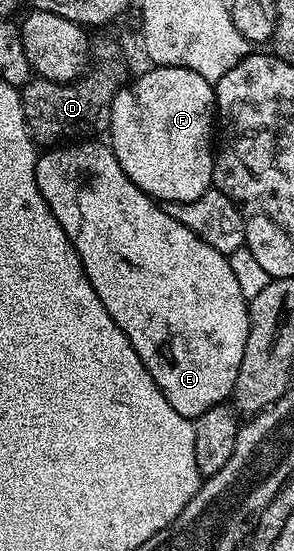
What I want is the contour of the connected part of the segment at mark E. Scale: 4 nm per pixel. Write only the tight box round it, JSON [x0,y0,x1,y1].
[34,139,250,419]

